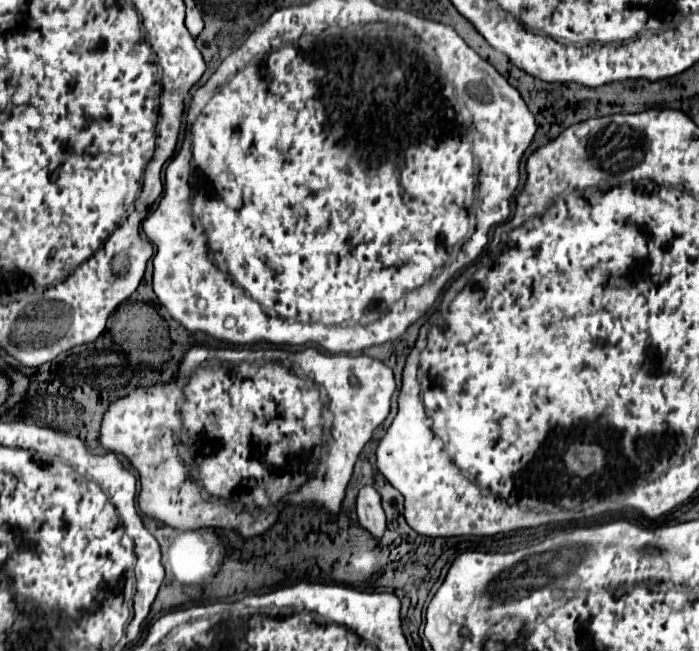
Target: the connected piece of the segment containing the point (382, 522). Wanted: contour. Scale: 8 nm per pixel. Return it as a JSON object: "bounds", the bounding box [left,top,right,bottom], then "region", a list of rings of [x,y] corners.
{"bounds":[356,486,386,538],"region":[[[362,486],[358,492],[358,502],[356,502],[356,512],[360,524],[376,538],[380,538],[386,530],[386,516],[380,504],[380,494],[376,492],[374,486]]]}

